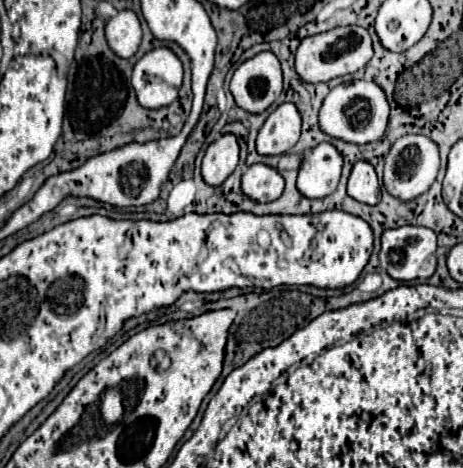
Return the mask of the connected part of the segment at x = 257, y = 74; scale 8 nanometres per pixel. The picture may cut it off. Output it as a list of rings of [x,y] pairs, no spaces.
[[[261,51],[243,61],[235,69],[229,89],[235,103],[249,113],[261,113],[273,105],[283,91],[281,63],[277,61],[275,53]]]

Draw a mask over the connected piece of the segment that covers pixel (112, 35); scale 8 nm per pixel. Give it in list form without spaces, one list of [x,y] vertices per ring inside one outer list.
[[[131,9],[119,11],[115,17],[109,19],[105,27],[105,35],[109,41],[109,47],[119,55],[129,59],[137,53],[141,45],[141,23],[139,17]]]

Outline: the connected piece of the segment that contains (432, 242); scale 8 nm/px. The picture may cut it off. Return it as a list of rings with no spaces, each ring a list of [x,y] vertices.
[[[419,225],[385,229],[381,237],[381,251],[379,251],[381,269],[387,271],[393,279],[401,279],[401,281],[427,279],[435,273],[435,267],[437,267],[435,249],[437,249],[437,235],[431,229],[425,229]]]

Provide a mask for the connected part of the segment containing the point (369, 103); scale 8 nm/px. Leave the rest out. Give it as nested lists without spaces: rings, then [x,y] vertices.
[[[357,79],[351,83],[341,83],[337,85],[323,101],[321,111],[319,111],[319,125],[321,129],[335,137],[335,139],[343,139],[349,143],[371,143],[383,137],[385,129],[387,129],[387,121],[389,121],[389,103],[385,97],[385,91],[375,83],[375,81],[365,81],[365,79]]]

